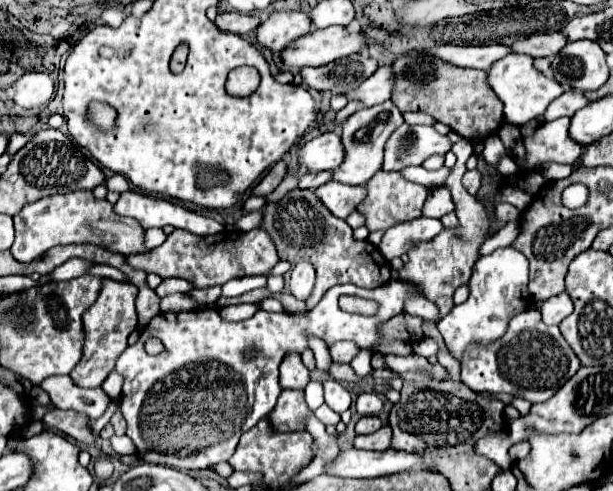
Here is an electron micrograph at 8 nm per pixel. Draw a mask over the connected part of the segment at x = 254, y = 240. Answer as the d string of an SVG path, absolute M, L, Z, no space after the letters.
M176 228L172 234L168 234L162 246L144 254L126 256L126 264L134 270L144 270L146 274L154 272L162 278L184 278L194 284L194 288L222 286L228 280L242 276L268 276L278 260L280 258L276 254L276 246L264 232L264 228L256 228L250 232L224 230L214 236L196 236L188 230Z

